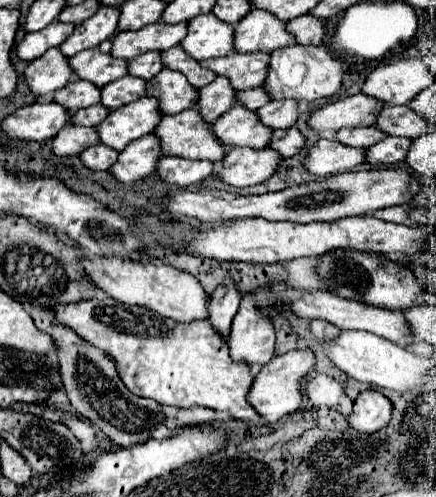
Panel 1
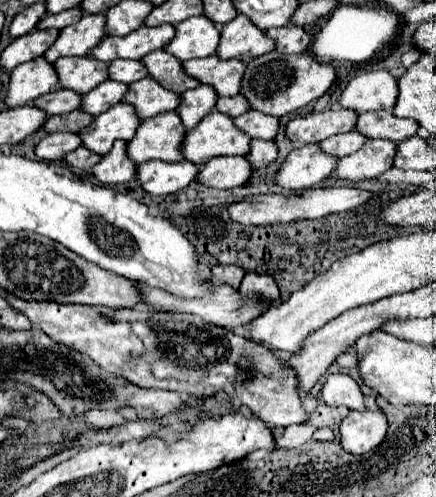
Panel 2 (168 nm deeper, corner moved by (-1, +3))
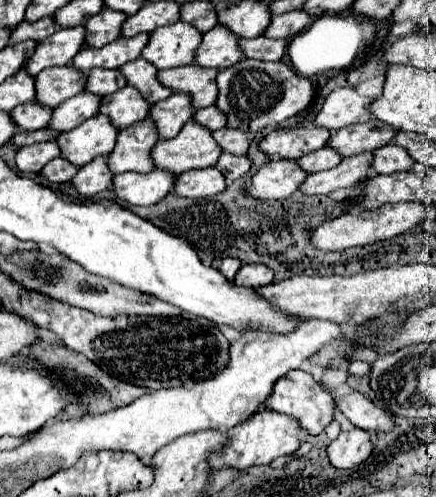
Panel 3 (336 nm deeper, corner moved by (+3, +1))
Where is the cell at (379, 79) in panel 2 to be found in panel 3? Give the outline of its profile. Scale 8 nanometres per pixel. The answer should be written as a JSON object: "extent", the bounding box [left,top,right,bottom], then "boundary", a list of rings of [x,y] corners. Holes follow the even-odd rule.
{"extent":[314,87,372,133],"boundary":[[[340,87],[326,97],[314,123],[334,133],[346,125],[368,121],[370,105],[372,105],[372,99],[358,95],[356,87]]]}

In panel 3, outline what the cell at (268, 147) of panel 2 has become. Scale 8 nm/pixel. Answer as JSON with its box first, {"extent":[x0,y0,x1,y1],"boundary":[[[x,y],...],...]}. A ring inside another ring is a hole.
{"extent":[216,151,252,181],"boundary":[[[224,151],[220,157],[222,157],[222,159],[216,163],[216,167],[222,171],[222,175],[224,175],[228,181],[240,179],[240,177],[246,175],[246,173],[250,171],[250,167],[252,167],[252,161],[250,161],[248,155],[236,157],[236,155]]]}

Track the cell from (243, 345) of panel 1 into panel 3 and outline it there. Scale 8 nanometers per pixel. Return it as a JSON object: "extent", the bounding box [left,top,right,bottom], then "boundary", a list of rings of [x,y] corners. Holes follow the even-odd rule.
{"extent":[234,265,274,287],"boundary":[[[242,265],[242,269],[236,273],[234,283],[238,287],[262,287],[262,285],[270,285],[274,279],[272,269],[268,269],[266,265]]]}

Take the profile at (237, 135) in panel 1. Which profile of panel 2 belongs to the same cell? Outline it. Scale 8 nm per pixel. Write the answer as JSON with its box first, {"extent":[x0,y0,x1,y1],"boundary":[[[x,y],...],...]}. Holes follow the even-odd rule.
{"extent":[182,113,250,163],"boundary":[[[224,113],[206,115],[192,131],[186,131],[182,141],[182,155],[190,163],[204,163],[222,155],[246,155],[250,137],[236,129],[234,121]]]}

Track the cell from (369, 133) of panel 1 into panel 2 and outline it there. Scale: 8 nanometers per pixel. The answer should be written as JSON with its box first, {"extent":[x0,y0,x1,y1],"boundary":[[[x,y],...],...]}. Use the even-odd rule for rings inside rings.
{"extent":[320,131,366,157],"boundary":[[[348,131],[348,133],[328,137],[326,141],[320,143],[320,149],[332,157],[346,157],[346,155],[358,151],[364,143],[366,143],[364,135],[360,135],[358,131]]]}

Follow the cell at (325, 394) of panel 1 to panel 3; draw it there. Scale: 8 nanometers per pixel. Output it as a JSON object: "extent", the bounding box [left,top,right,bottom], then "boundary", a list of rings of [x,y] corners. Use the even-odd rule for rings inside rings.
{"extent":[336,391,394,433],"boundary":[[[352,391],[344,397],[338,397],[336,407],[350,419],[352,425],[366,429],[370,433],[390,431],[394,427],[392,415],[388,411],[384,411],[384,407],[372,403],[368,397],[364,397],[358,391]]]}

